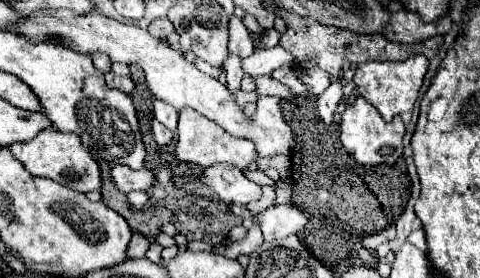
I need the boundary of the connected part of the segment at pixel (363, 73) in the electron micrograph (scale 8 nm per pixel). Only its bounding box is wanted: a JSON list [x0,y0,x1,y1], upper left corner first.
[353,55,429,121]

